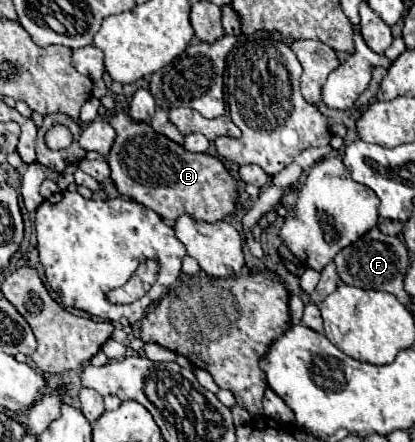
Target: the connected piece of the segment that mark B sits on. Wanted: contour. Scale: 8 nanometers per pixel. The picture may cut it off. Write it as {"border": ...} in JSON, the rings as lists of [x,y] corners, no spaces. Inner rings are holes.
{"border":[[[127,114],[113,116],[111,126],[115,128],[117,138],[107,162],[111,166],[111,178],[121,194],[131,196],[135,202],[155,210],[169,222],[175,222],[181,214],[189,214],[203,222],[217,222],[235,212],[235,180],[217,158],[187,152],[183,146],[155,134],[149,124],[131,122]]]}

